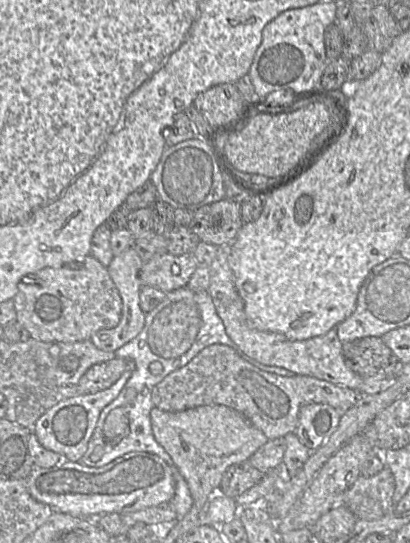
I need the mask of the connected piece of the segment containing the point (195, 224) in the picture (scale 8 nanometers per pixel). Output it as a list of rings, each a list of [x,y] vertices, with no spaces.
[[[224,198],[195,210],[188,227],[202,242],[221,246],[231,244],[243,224],[239,203]]]

